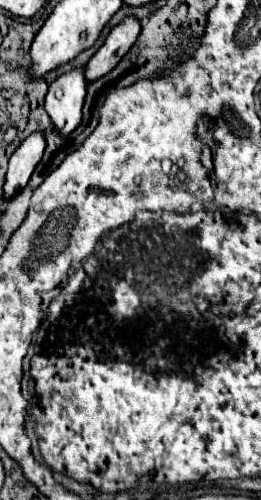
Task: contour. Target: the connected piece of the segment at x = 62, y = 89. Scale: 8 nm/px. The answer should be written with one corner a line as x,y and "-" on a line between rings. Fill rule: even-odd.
73,68
61,74
47,92
45,110
61,134
71,134
81,122
81,108
87,96
85,68

